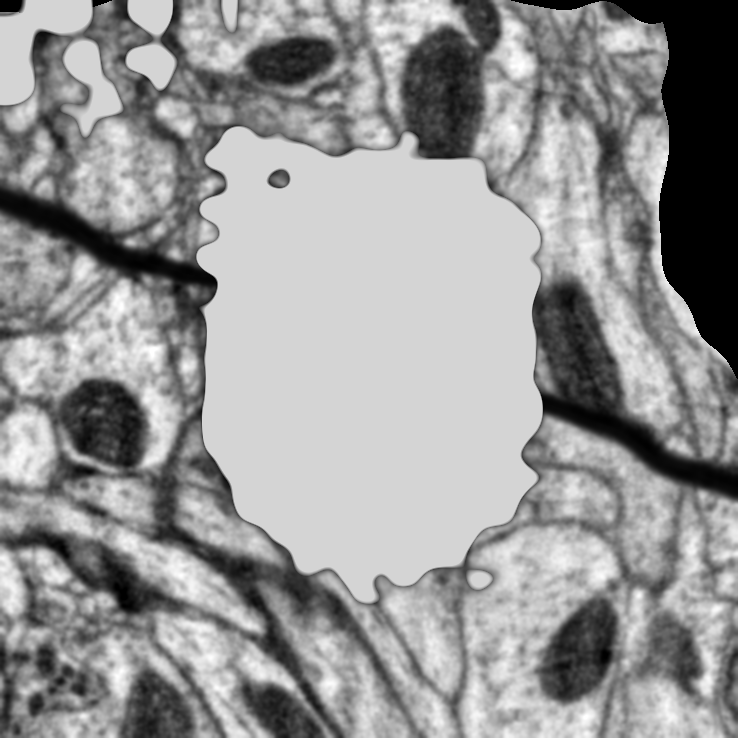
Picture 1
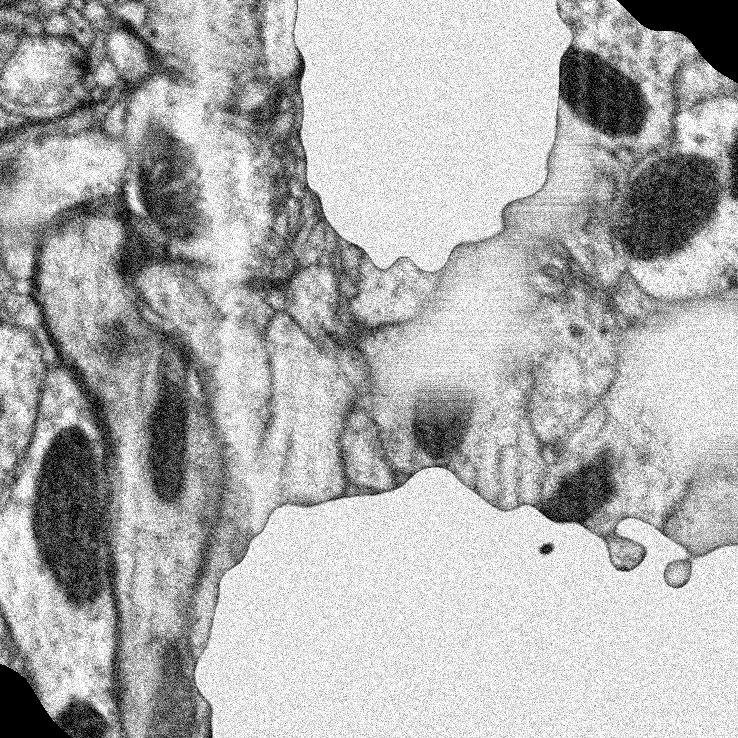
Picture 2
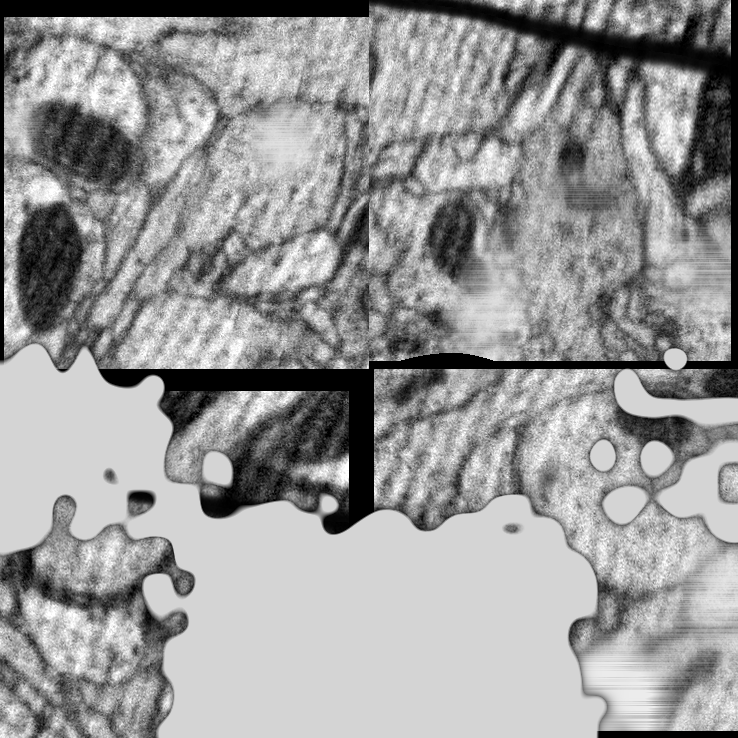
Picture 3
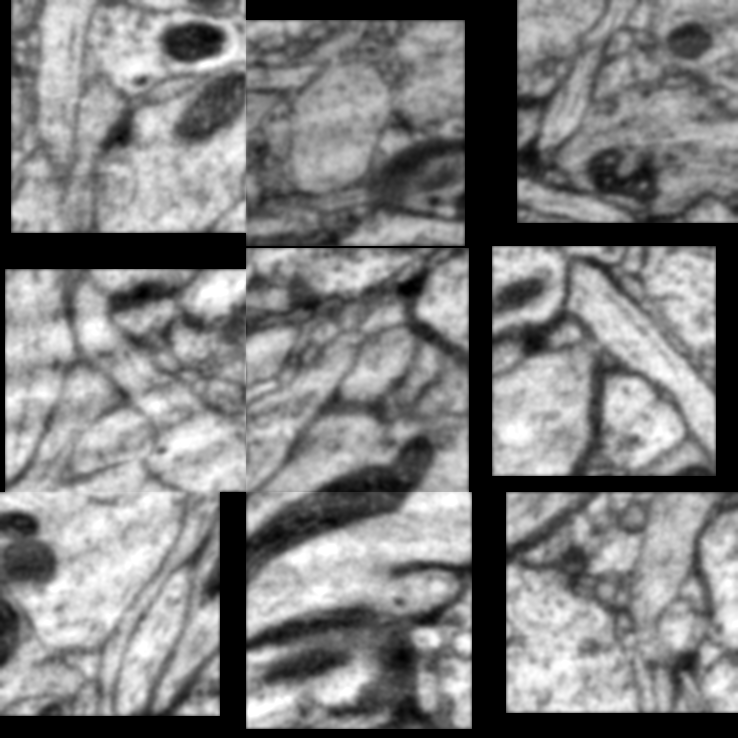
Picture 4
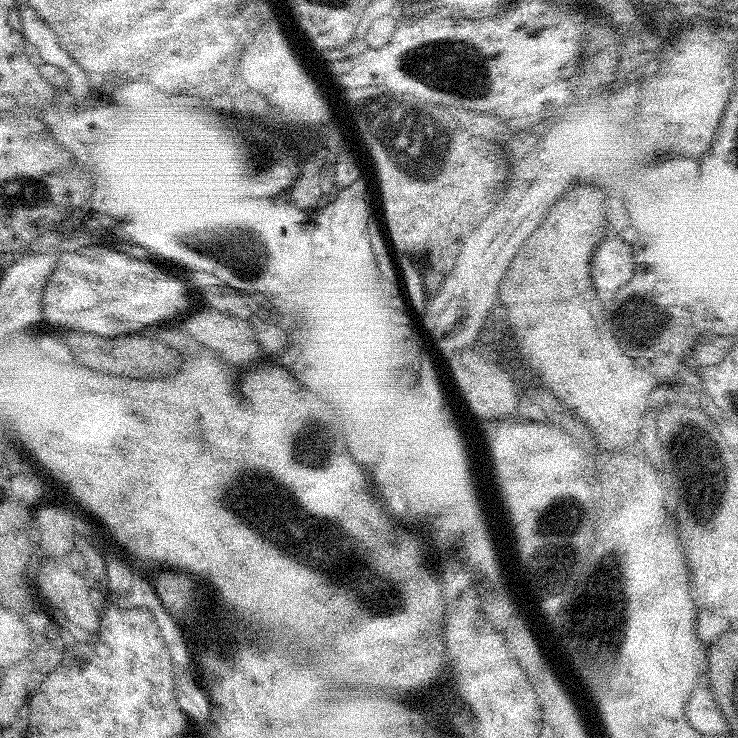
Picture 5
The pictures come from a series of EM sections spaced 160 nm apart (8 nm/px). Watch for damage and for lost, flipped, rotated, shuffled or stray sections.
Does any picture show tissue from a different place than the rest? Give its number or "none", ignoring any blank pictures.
none

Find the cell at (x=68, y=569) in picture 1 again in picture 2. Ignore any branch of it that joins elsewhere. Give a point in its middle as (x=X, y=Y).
(x=17, y=263)

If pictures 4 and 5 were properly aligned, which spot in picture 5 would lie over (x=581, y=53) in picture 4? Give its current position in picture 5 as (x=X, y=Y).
(x=81, y=87)

